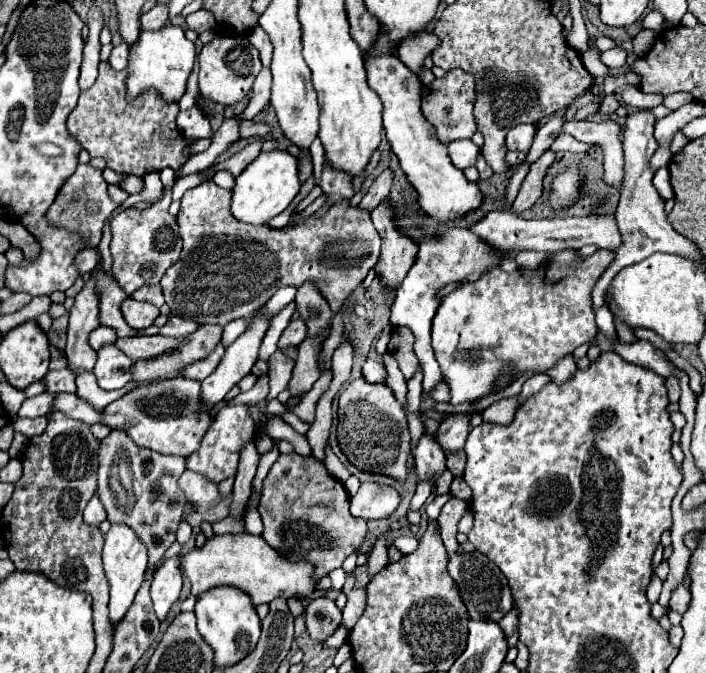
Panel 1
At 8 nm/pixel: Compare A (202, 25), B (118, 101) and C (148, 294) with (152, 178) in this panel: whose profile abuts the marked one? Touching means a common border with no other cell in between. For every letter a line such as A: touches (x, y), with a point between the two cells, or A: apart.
A: apart
B: touches (150, 172)
C: apart

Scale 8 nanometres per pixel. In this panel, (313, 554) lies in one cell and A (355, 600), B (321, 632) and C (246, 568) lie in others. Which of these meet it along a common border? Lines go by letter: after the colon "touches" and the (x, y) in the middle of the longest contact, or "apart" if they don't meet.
A: apart
B: apart
C: touches (289, 558)

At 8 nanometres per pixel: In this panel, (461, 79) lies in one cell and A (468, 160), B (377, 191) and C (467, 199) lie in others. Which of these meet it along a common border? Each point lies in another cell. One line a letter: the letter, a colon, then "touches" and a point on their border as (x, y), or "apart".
A: touches (459, 139)
B: apart
C: touches (428, 120)

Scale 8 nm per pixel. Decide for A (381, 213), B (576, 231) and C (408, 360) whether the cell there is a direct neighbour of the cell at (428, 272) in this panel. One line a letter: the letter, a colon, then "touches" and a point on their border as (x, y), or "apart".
A: touches (408, 269)
B: touches (490, 243)
C: touches (413, 341)

